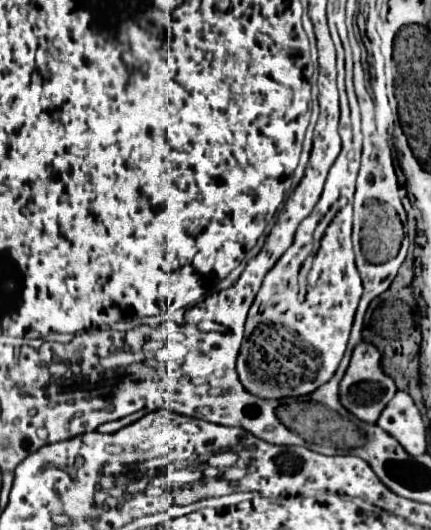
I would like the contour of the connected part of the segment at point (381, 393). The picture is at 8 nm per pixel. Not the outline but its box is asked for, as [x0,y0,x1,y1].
[340,343,398,423]

